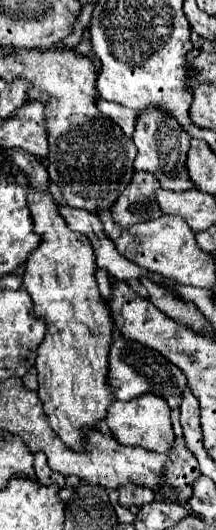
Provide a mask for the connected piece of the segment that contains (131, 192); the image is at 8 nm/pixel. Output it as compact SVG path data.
M135 172L125 192L111 208L111 216L115 224L129 228L133 224L159 218L163 212L155 200L157 190L159 190L159 182L155 180L153 174Z

